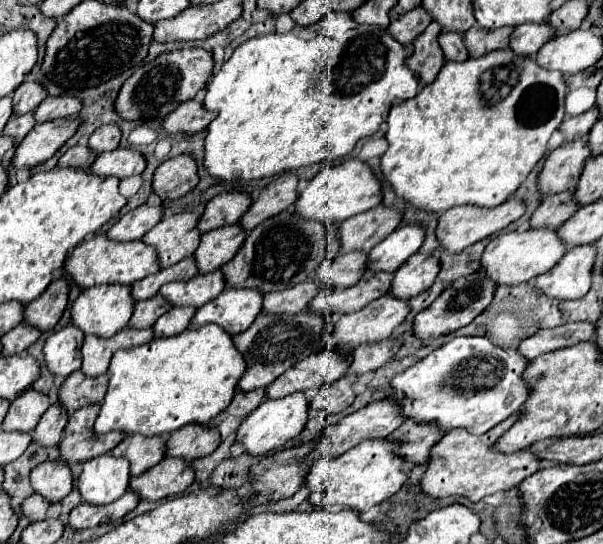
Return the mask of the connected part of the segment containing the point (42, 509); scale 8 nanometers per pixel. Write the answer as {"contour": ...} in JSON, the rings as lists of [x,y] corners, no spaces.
{"contour":[[[32,494],[20,504],[20,514],[30,520],[44,520],[48,506],[50,504],[40,494]]]}

